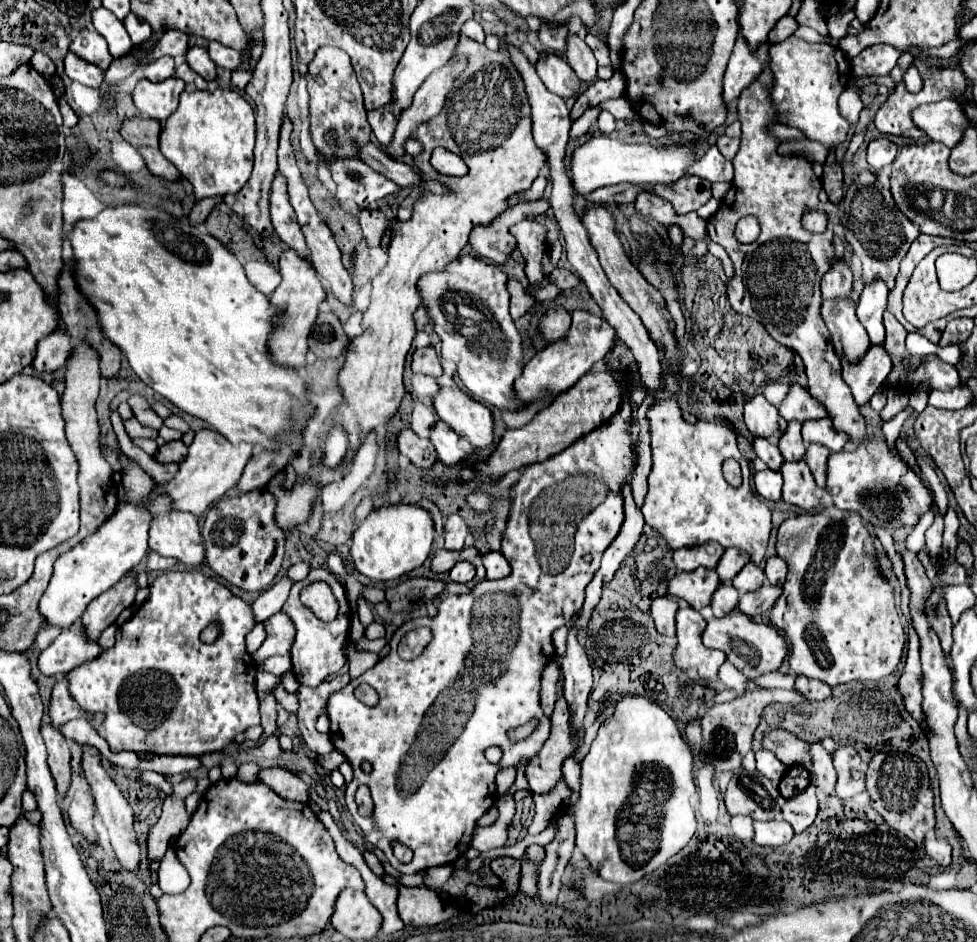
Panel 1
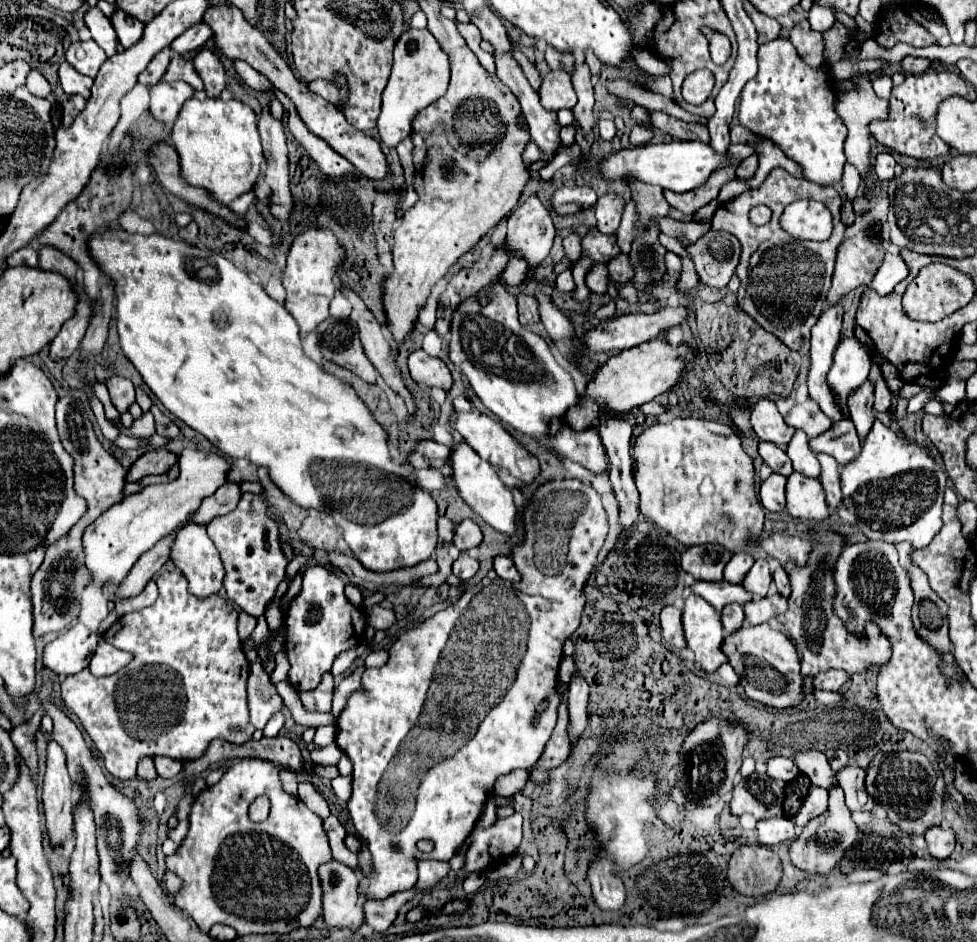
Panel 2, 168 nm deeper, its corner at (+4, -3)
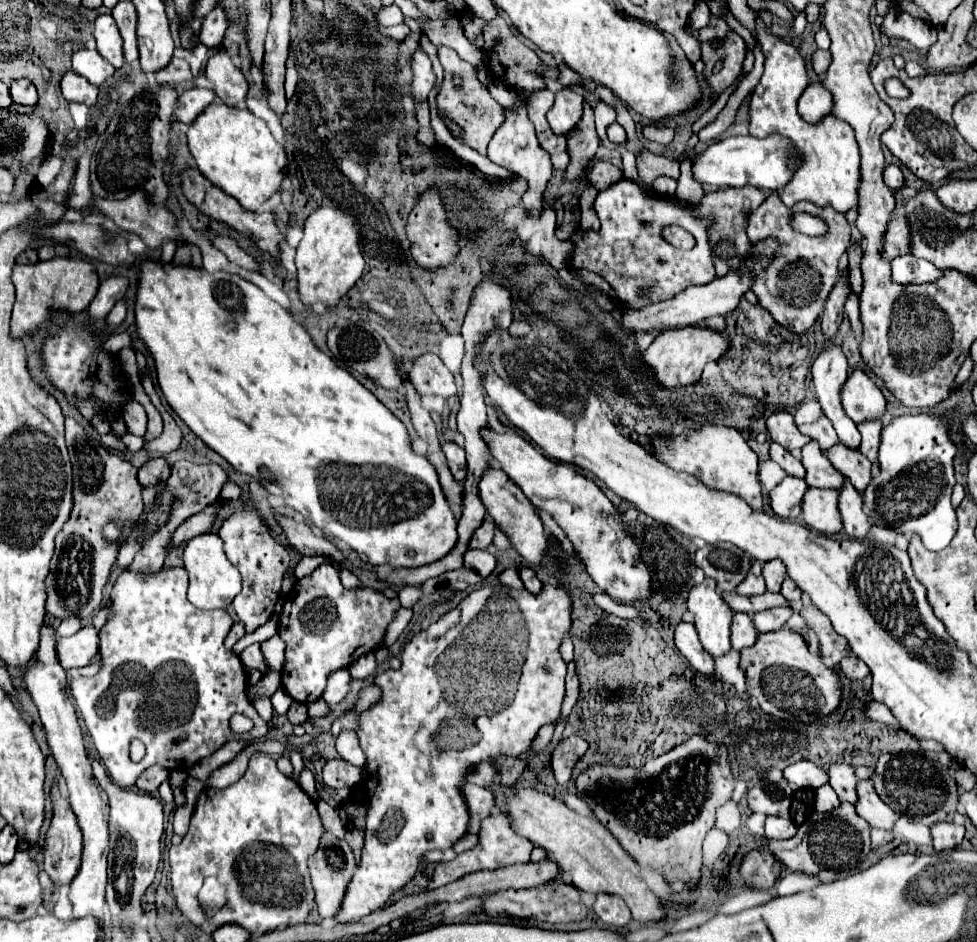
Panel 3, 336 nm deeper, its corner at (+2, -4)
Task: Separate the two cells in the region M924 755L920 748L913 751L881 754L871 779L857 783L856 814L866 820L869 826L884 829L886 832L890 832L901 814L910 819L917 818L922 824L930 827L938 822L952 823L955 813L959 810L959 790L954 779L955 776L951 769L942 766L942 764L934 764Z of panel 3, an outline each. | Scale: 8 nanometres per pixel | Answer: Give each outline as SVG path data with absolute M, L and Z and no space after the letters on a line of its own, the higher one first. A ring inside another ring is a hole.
M922 749L881 754L871 780L874 789L885 804L899 815L918 819L926 826L938 822L953 822L959 810L959 790L951 769L934 764L924 756Z
M872 780L858 781L856 792L856 814L866 820L869 826L890 832L899 818L899 813L890 809L885 802L878 797Z

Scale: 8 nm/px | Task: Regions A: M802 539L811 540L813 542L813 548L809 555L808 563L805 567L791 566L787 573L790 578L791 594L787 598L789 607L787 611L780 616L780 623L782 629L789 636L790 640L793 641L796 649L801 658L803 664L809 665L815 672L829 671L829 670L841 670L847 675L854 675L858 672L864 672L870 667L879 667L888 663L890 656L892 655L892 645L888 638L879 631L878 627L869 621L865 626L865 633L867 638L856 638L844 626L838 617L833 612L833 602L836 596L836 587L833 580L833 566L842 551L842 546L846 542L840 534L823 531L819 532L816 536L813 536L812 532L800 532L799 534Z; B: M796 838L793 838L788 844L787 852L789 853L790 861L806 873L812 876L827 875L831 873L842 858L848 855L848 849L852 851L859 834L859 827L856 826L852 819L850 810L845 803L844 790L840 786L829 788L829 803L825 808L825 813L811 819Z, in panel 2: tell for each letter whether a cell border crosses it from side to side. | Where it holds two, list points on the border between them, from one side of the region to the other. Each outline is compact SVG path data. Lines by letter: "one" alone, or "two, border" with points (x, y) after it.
A: one
B: one

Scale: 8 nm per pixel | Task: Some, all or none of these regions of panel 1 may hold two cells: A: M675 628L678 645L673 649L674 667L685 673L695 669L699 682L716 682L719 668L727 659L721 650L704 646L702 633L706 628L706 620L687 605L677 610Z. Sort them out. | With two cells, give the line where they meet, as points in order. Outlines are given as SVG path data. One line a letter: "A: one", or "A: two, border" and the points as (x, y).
A: one

